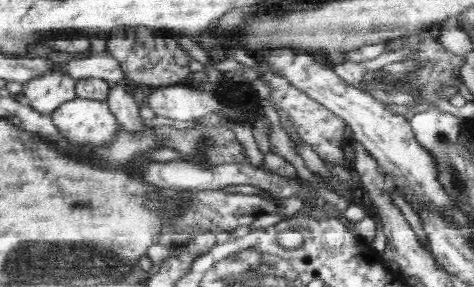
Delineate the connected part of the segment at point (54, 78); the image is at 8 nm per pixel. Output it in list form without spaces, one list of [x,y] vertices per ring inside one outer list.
[[[60,69],[46,71],[45,75],[32,77],[24,84],[23,101],[42,114],[52,114],[58,106],[77,97],[76,82]]]

